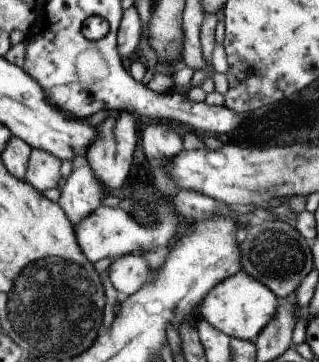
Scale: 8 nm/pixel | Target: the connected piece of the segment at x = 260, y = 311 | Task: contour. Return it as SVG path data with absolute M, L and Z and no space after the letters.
M239 270L209 289L200 302L199 315L223 334L253 343L274 315L277 303L276 296L265 285Z

